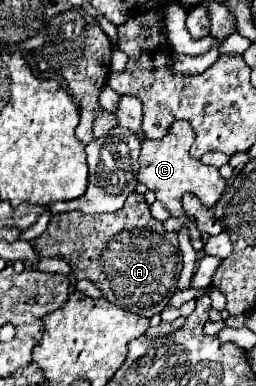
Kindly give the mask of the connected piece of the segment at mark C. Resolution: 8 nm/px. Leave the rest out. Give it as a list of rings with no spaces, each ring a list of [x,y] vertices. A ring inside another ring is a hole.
[[[175,120],[161,140],[143,140],[141,154],[139,154],[137,180],[145,184],[149,190],[153,190],[157,200],[169,210],[169,214],[177,218],[185,216],[185,212],[181,210],[181,196],[185,192],[195,194],[203,206],[211,208],[217,204],[217,200],[225,190],[225,180],[221,178],[215,166],[207,166],[201,160],[195,160],[189,156],[193,138],[195,138],[195,132],[189,126],[189,122]]]

